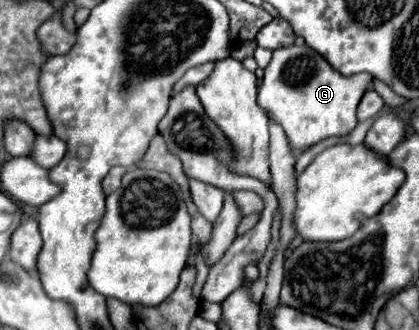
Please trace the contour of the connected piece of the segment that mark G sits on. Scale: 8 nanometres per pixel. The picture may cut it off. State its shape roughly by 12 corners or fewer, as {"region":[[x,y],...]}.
{"region":[[276,49],[258,103],[304,151],[356,127],[372,79]]}

